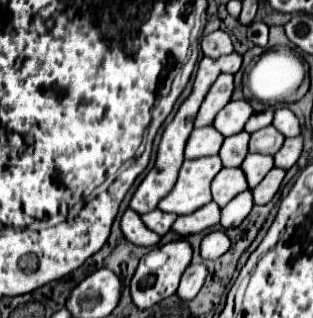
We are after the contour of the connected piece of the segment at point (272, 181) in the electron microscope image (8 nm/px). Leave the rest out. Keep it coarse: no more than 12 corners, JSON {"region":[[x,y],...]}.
{"region":[[273,170],[255,190],[255,204],[267,204],[277,194],[287,170]]}

